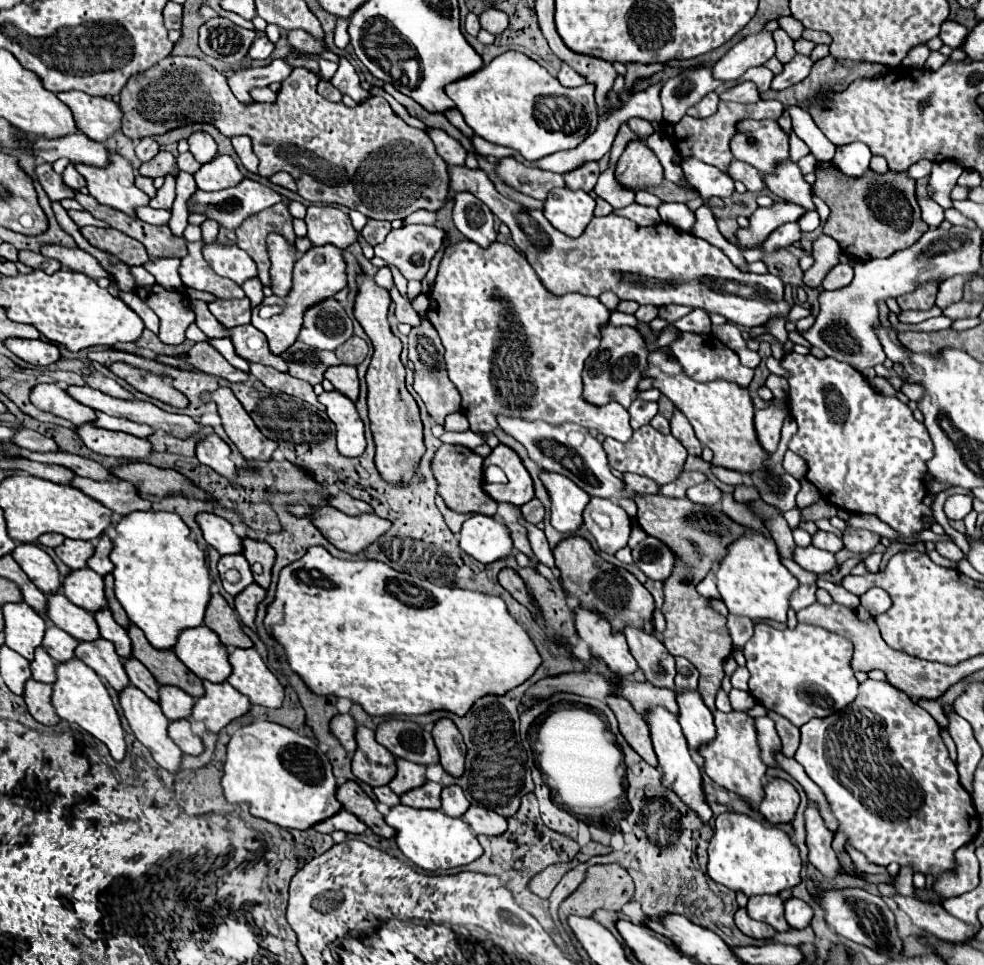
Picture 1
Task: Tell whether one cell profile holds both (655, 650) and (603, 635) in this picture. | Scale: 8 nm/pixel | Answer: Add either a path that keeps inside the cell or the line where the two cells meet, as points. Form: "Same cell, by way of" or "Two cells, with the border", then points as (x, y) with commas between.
Two cells, with the border (623, 631), (629, 649), (631, 650), (631, 655), (633, 655), (635, 661), (637, 661), (638, 666), (640, 668)

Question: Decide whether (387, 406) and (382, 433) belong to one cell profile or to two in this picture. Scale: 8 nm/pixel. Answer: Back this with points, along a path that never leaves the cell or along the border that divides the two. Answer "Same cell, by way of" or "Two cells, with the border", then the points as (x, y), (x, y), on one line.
Same cell, by way of (383, 420)

